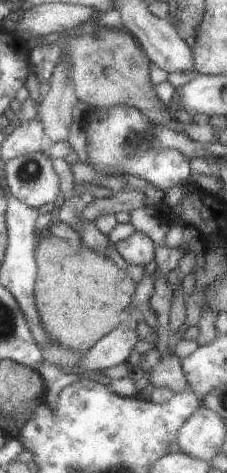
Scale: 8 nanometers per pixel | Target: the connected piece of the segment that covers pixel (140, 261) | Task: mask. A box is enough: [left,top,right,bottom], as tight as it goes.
[115,231,156,268]

